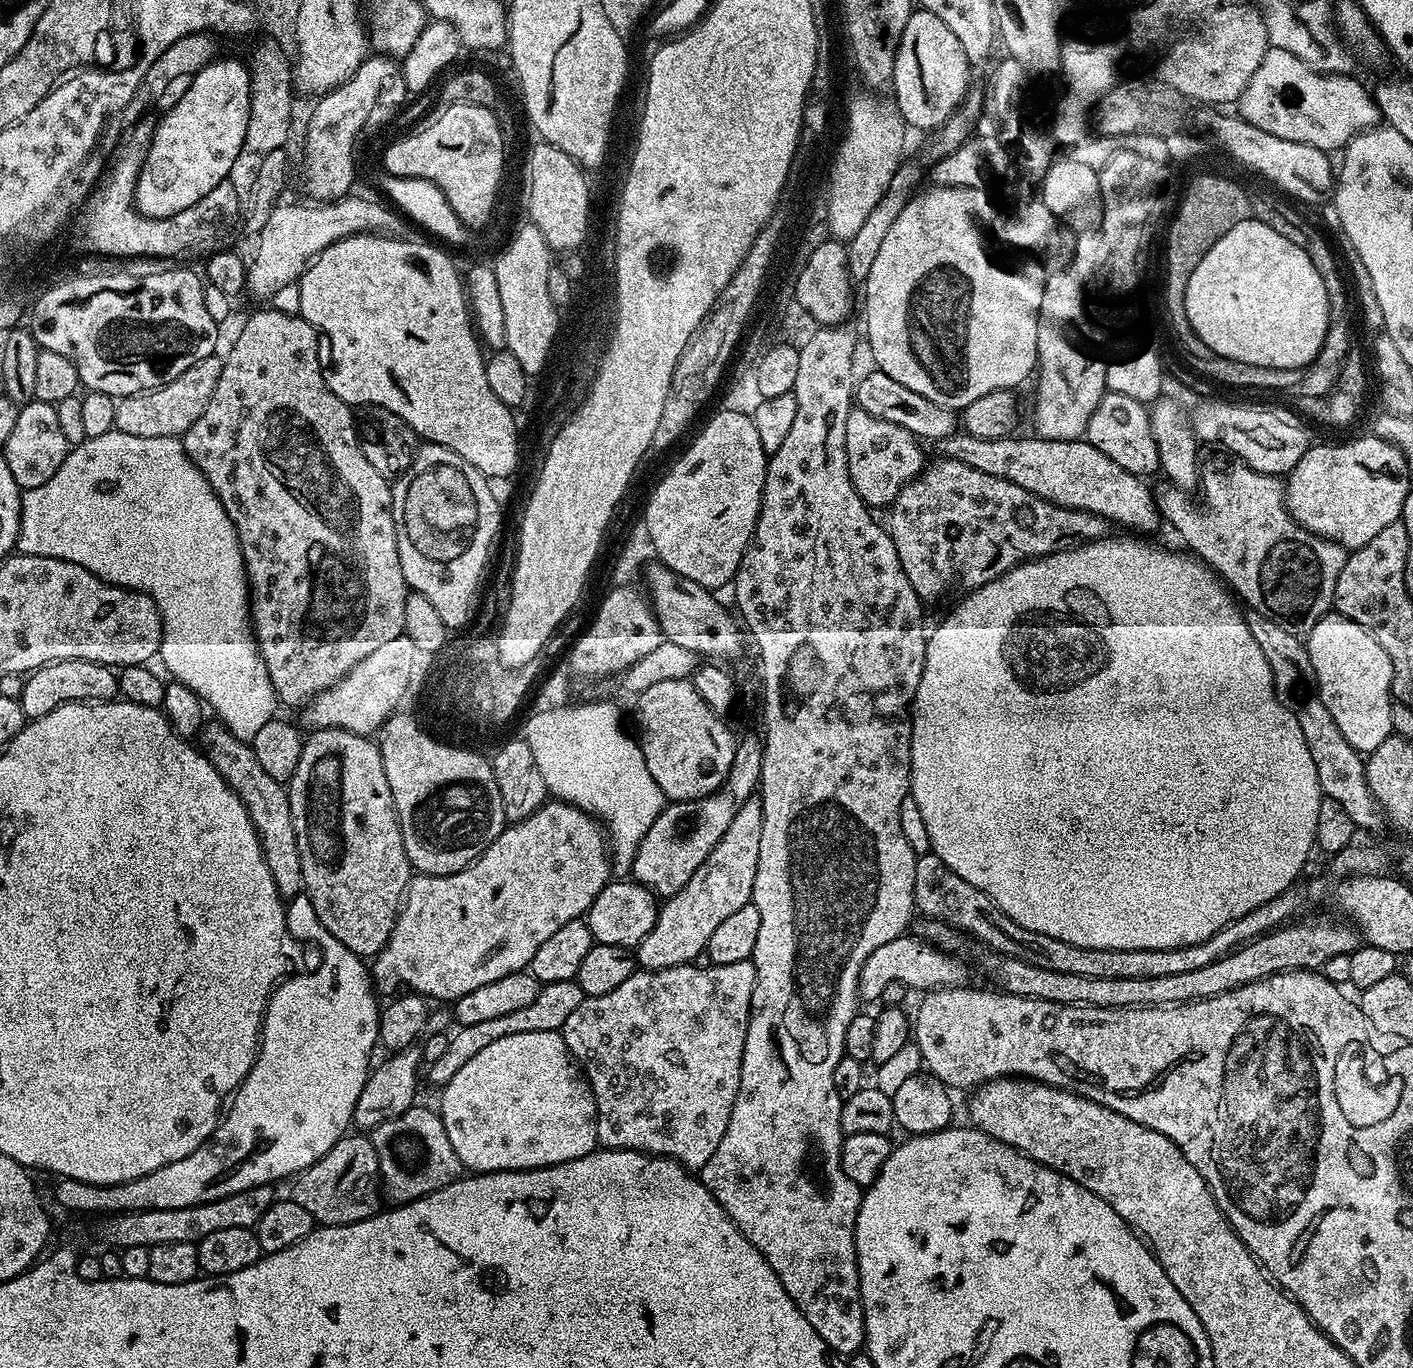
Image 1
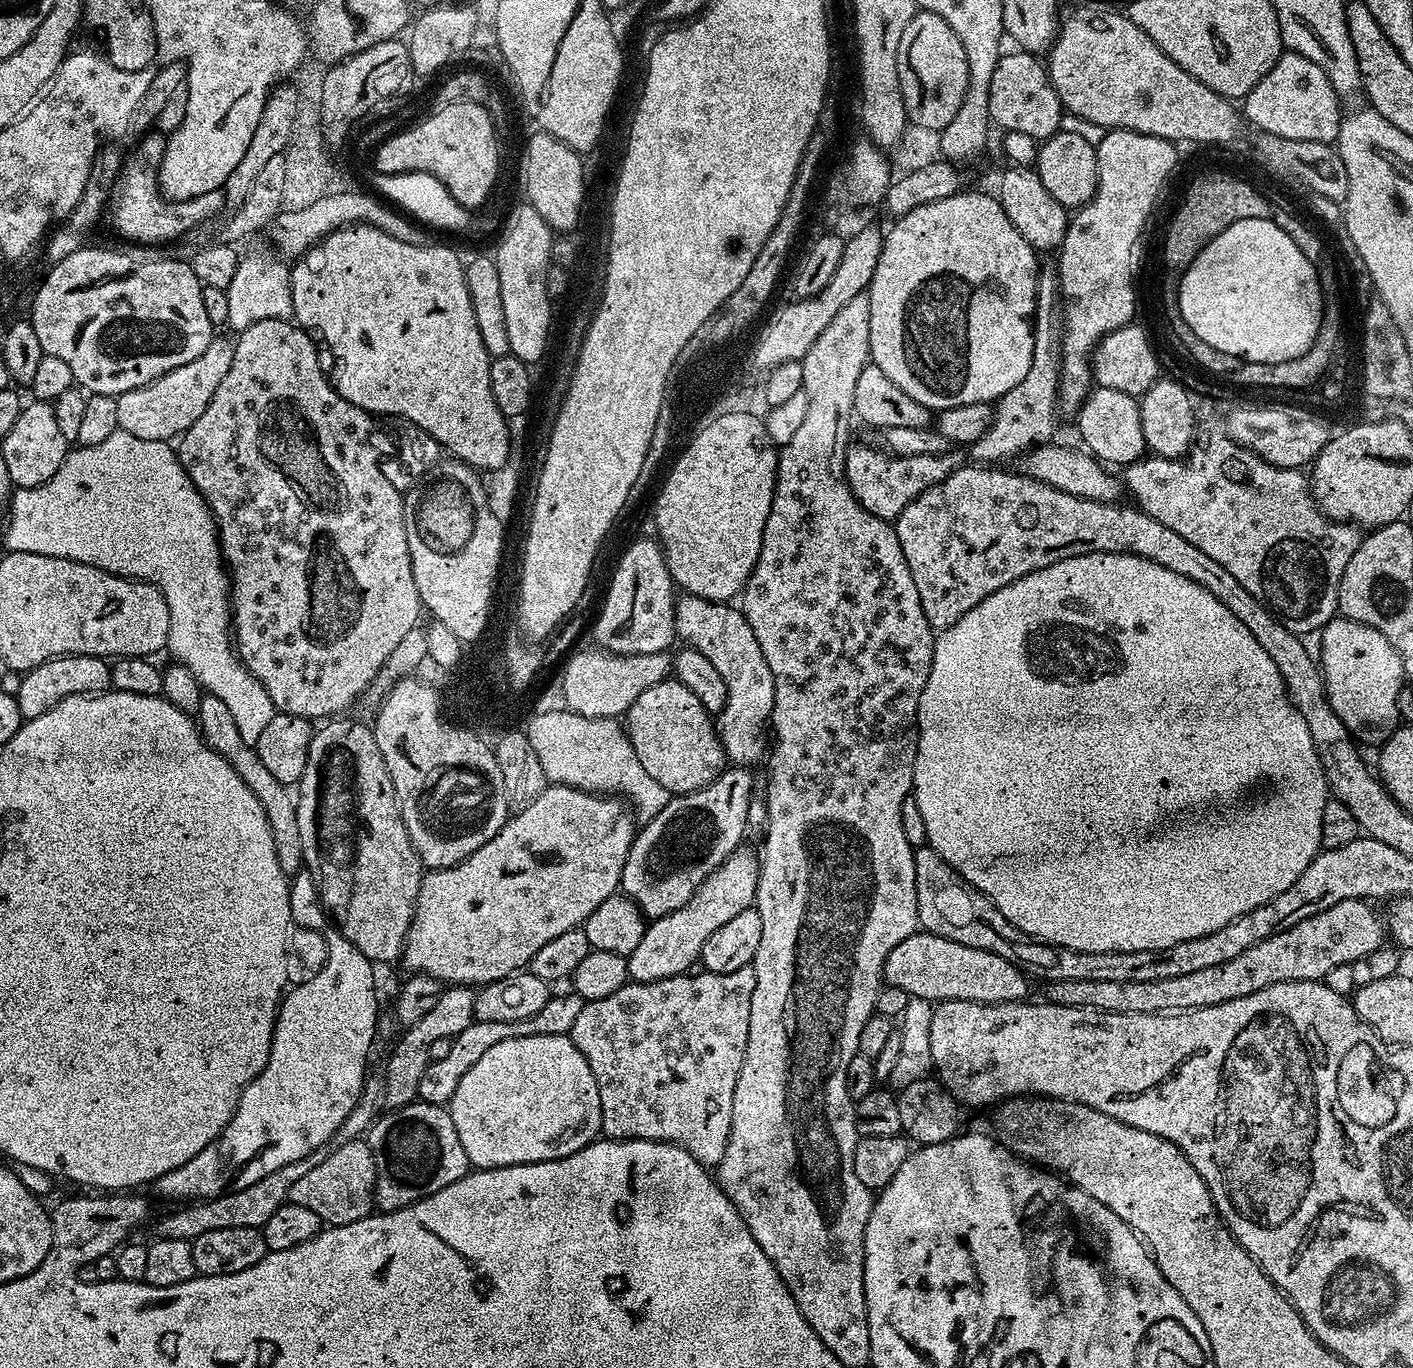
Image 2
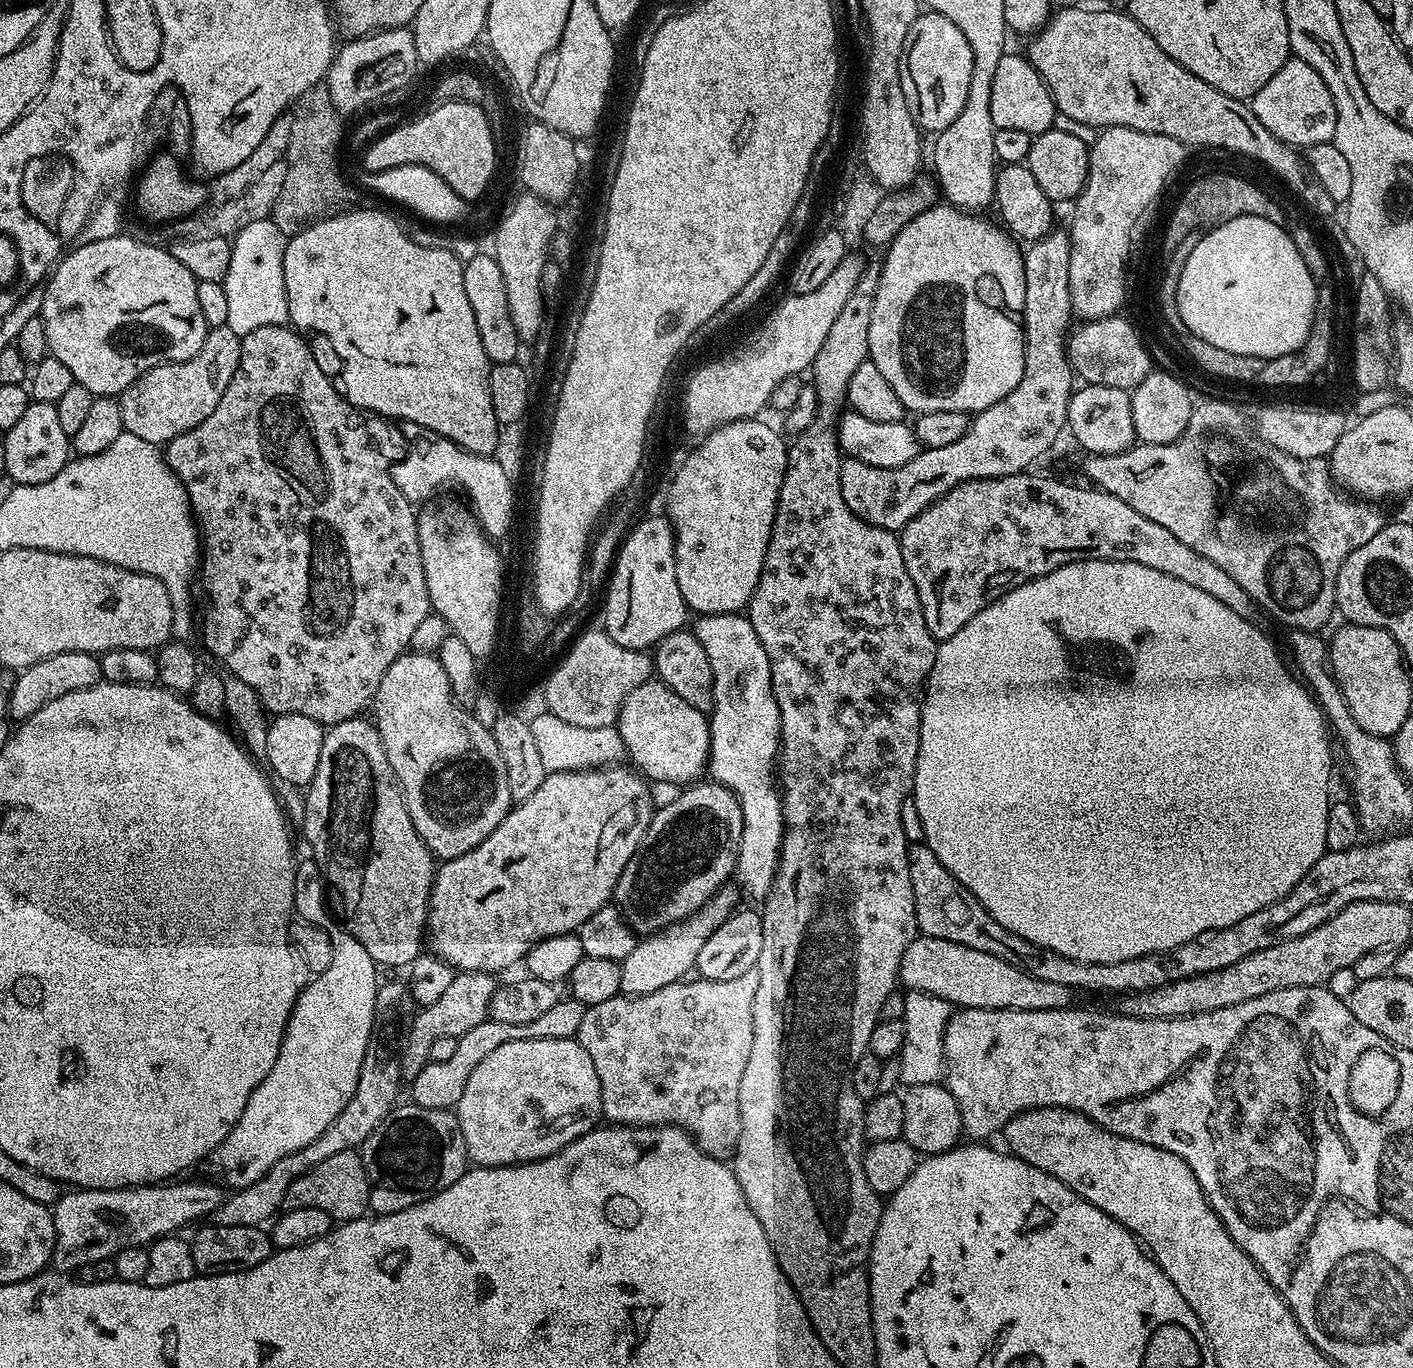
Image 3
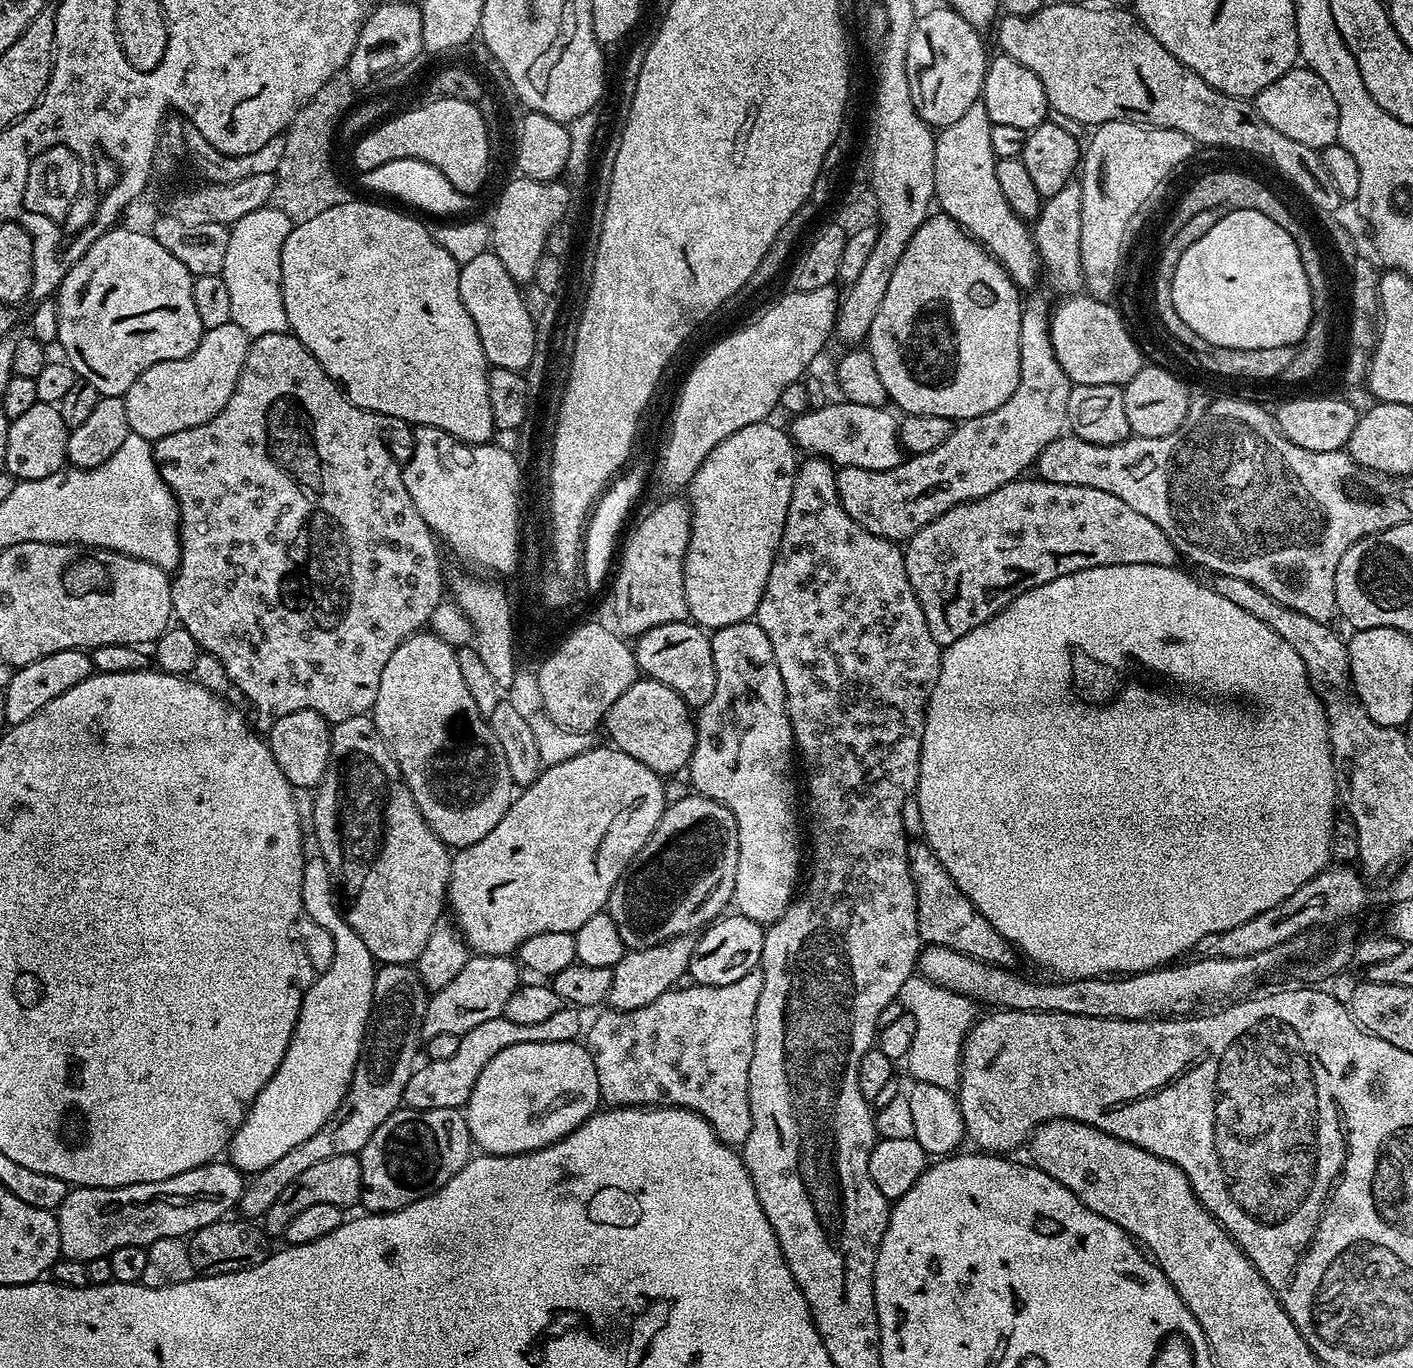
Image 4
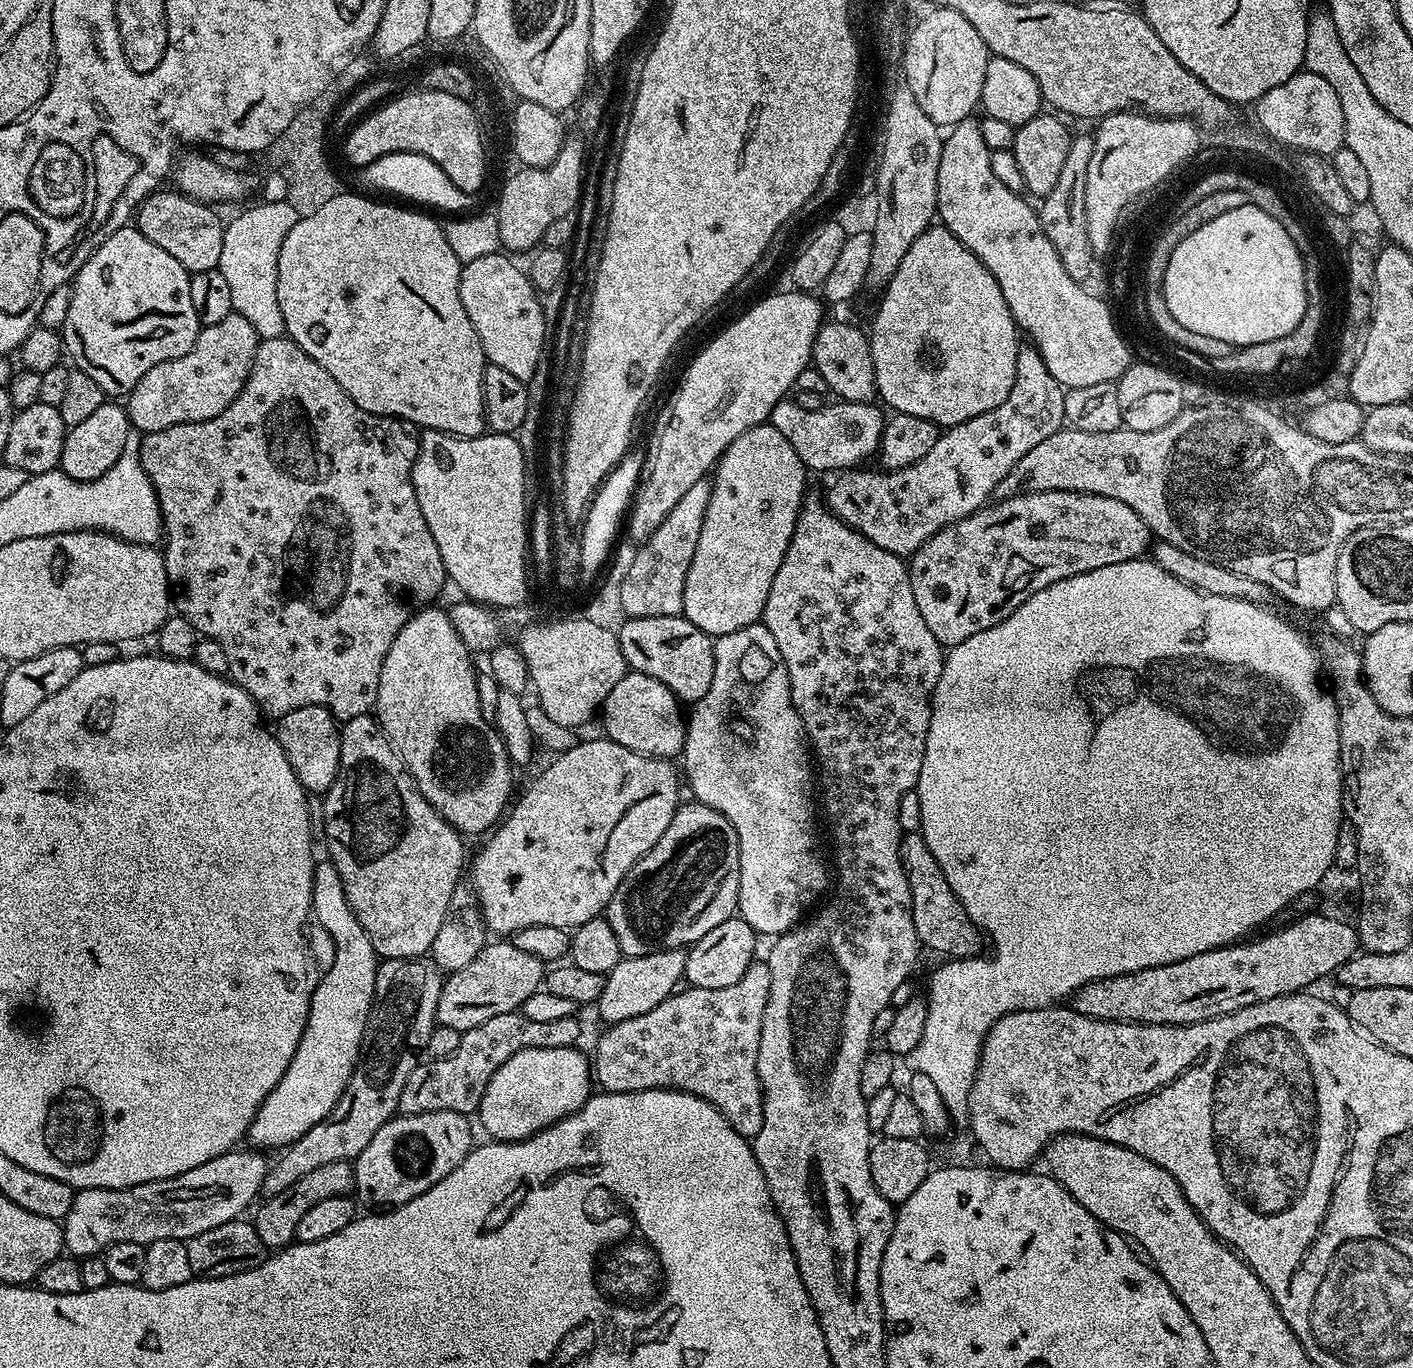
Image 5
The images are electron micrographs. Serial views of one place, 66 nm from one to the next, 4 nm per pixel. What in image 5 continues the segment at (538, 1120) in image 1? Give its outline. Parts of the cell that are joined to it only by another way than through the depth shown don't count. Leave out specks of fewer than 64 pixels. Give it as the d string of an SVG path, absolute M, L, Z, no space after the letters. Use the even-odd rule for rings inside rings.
M573 1046L518 1050L497 1070L478 1109L480 1124L493 1141L525 1140L584 1105L594 1092L594 1068L589 1057L587 1060L578 1049Z

